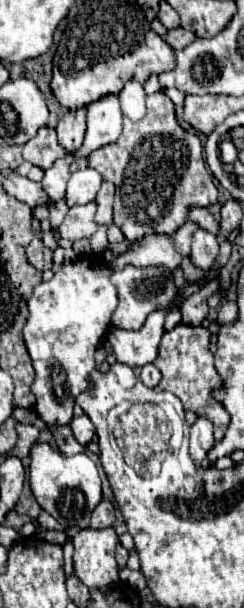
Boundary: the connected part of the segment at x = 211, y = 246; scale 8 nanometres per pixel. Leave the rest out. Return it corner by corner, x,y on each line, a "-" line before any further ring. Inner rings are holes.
198,229
198,231
194,233
194,237
192,237
190,261
192,261
196,267
208,271
208,269
212,267
216,255
218,255
218,239
216,239
216,235
212,235
212,233
206,231
206,229

